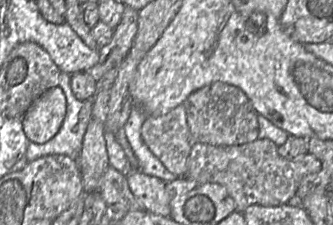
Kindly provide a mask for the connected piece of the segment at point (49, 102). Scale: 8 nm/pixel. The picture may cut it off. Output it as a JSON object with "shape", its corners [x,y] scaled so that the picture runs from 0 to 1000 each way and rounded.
{"shape":[[[177,382],[111,436],[63,529],[84,622],[132,640],[156,618],[186,560],[198,480],[198,427]]]}

